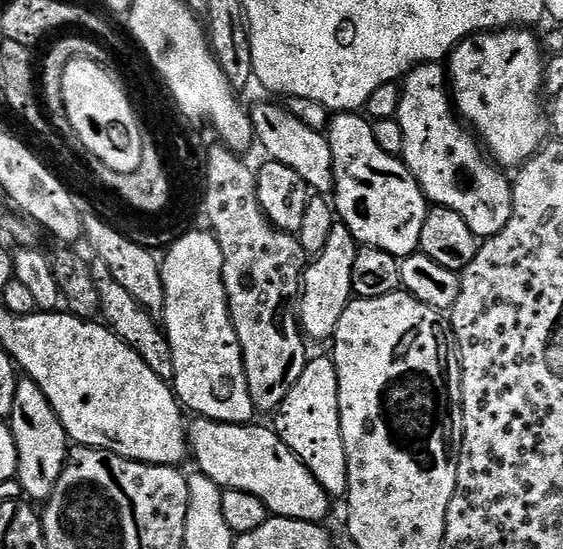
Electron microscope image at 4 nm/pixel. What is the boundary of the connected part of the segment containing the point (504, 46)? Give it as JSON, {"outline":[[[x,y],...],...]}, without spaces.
{"outline":[[[513,26],[469,36],[459,47],[453,49],[446,64],[450,77],[450,95],[457,113],[471,125],[475,135],[489,148],[496,163],[508,170],[519,169],[532,159],[546,140],[546,108],[540,105],[539,96],[545,87],[546,56],[540,53],[540,44],[532,32],[535,31]]]}

